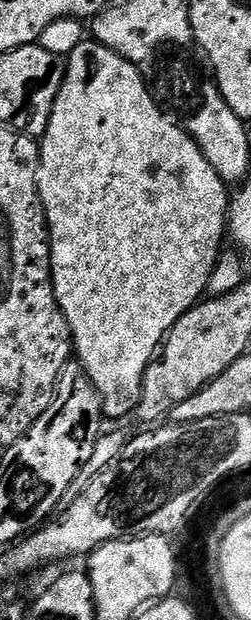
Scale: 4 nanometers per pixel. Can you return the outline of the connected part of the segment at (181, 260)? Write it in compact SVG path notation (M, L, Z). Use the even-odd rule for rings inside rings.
M95 41L80 43L78 49L74 49L74 53L66 57L62 89L54 101L46 133L39 140L40 168L36 184L48 218L48 240L52 242L52 288L56 294L56 304L62 309L72 330L75 358L90 377L92 384L96 386L100 403L109 420L124 419L128 414L131 416L135 412L140 403L144 374L152 360L156 358L164 342L164 336L176 324L178 317L182 317L205 298L210 273L214 273L216 262L219 261L220 252L226 243L230 210L229 188L222 181L222 177L214 173L214 165L206 161L202 149L198 149L198 145L187 130L181 124L179 127L171 119L173 116L166 113L165 108L150 90L149 80L148 83L144 80L144 74L141 68L126 61L126 57L114 53L114 49L106 49L106 45Z

